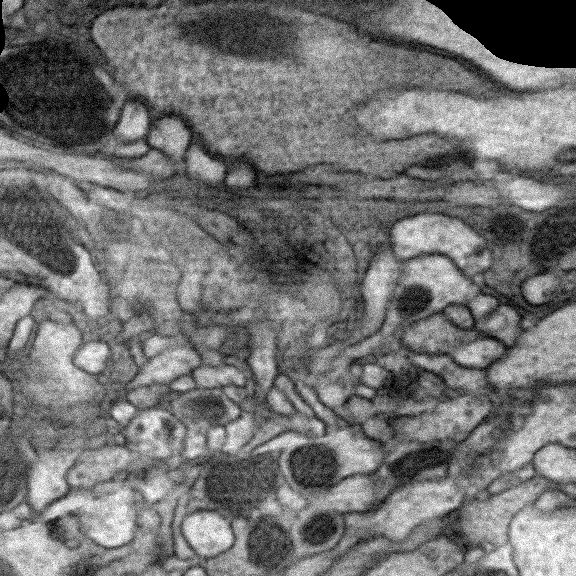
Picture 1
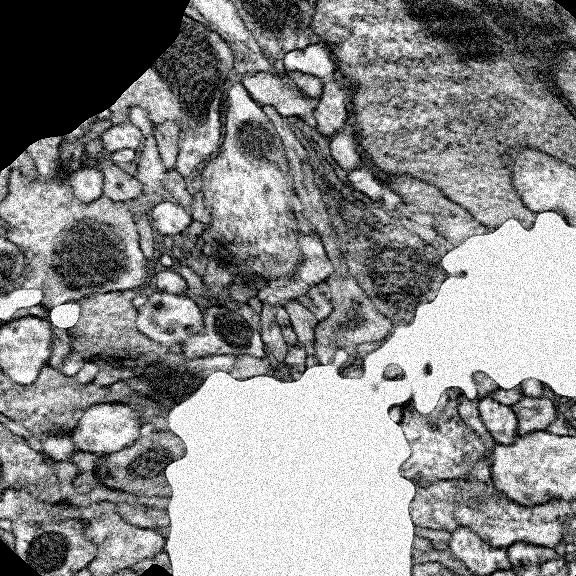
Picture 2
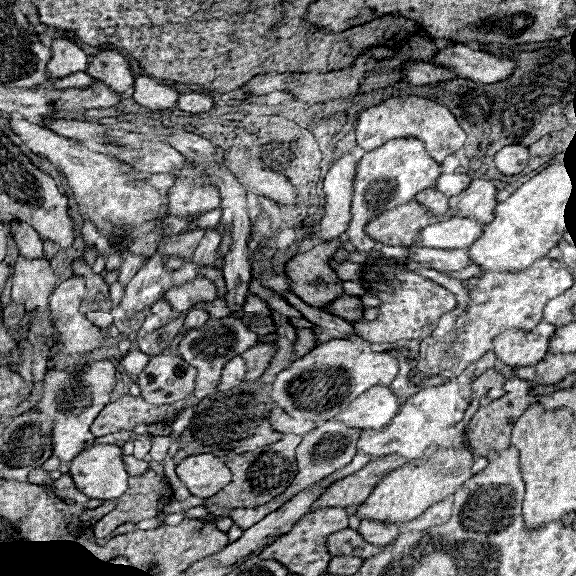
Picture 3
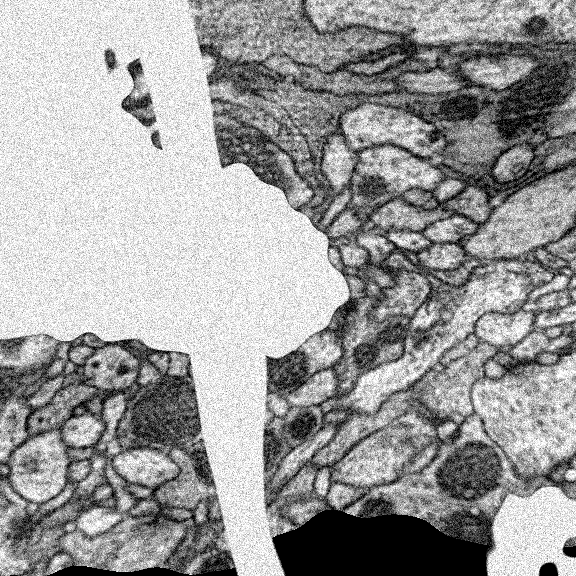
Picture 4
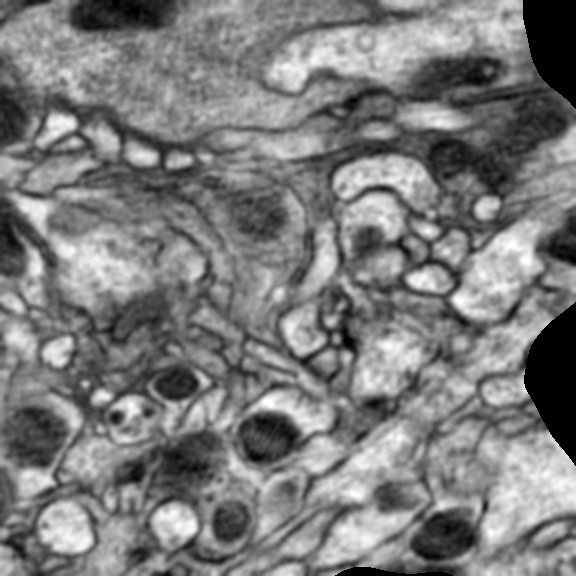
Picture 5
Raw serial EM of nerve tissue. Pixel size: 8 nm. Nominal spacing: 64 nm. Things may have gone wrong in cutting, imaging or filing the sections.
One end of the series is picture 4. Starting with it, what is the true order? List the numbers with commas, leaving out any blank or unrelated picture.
4, 1, 3, 5, 2

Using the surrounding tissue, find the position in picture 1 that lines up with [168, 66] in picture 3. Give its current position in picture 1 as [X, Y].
[223, 140]

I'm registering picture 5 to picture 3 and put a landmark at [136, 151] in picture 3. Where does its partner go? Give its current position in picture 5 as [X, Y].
[122, 218]

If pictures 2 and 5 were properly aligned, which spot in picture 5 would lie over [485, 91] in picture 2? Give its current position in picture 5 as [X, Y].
[187, 32]

